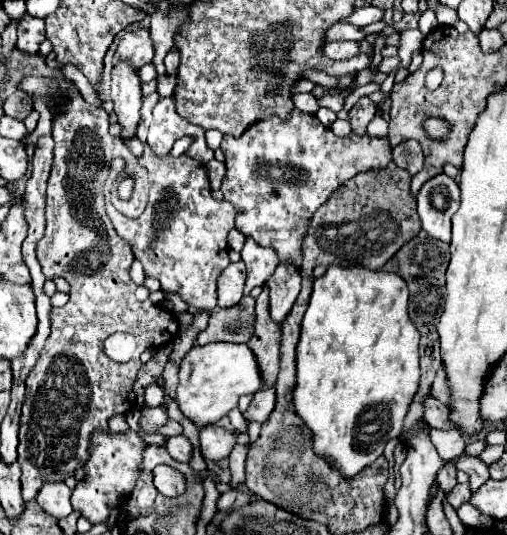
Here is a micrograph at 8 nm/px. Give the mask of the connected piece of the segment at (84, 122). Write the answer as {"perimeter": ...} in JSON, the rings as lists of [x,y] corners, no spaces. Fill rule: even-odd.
{"perimeter":[[[24,77],[20,89],[30,91],[30,95],[34,97],[50,101],[54,107],[52,139],[56,145],[52,173],[48,179],[46,233],[44,239],[38,241],[36,253],[46,279],[64,277],[72,287],[70,301],[62,309],[52,309],[52,333],[46,339],[34,371],[26,379],[26,399],[20,417],[18,463],[22,467],[22,497],[24,501],[32,501],[42,483],[66,479],[74,473],[74,469],[86,463],[90,433],[94,429],[108,431],[108,419],[116,413],[126,413],[136,403],[132,385],[140,369],[140,361],[138,357],[130,359],[128,363],[112,361],[104,353],[104,339],[116,331],[132,333],[138,343],[136,353],[142,353],[150,347],[160,347],[168,341],[174,341],[178,333],[178,321],[170,311],[154,304],[149,298],[143,302],[136,301],[136,285],[130,279],[130,265],[134,261],[132,249],[118,237],[110,217],[106,215],[102,185],[110,175],[110,161],[122,157],[126,159],[126,163],[136,163],[136,157],[130,153],[128,147],[124,147],[122,139],[110,135],[108,113],[104,109],[84,103],[76,85],[68,79],[56,81],[54,77]]]}

